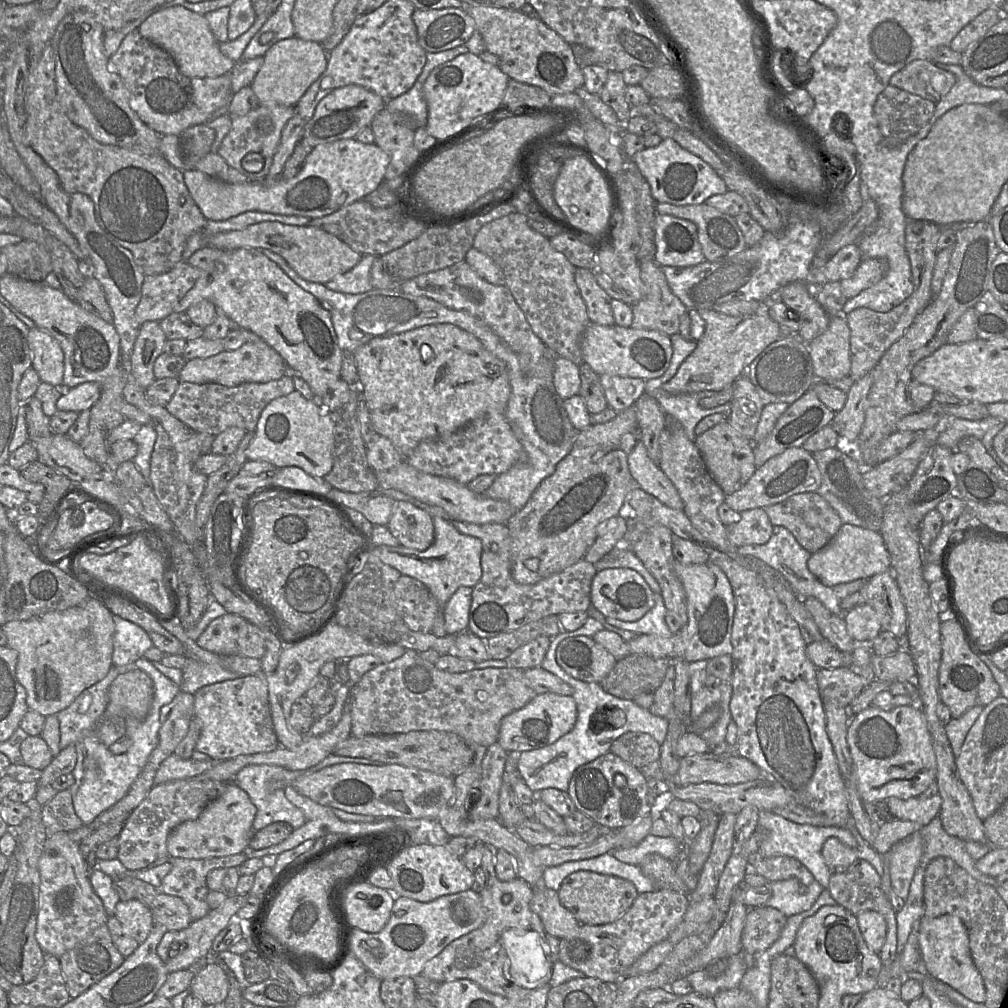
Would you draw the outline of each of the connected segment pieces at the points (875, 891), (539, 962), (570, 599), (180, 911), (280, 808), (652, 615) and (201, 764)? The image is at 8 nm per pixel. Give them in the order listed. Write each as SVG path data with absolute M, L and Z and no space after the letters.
M836 871L830 877L827 889L838 905L855 916L863 911L876 911L884 917L887 934L879 956L883 965L891 964L897 955L897 912L880 886L866 885L846 871Z
M483 845L481 868L485 885L480 893L486 920L477 929L452 941L424 966L423 974L438 983L468 979L485 990L508 999L522 999L531 990L550 982L553 963L546 948L546 932L540 917L531 910L534 887L523 879L500 881L495 871L495 850Z
M451 520L462 534L482 541L482 577L472 590L468 631L482 640L511 632L548 615L587 611L591 604L591 583L598 572L584 558L561 572L554 573L535 584L519 584L511 573L511 537L505 524L474 524Z
M159 892L154 898L151 908L154 922L163 925L167 931L186 929L192 922L185 902L176 896Z
M330 754L318 764L305 770L293 771L280 766L266 764L252 764L245 766L241 771L237 773L233 780L233 783L242 788L248 794L250 800L257 808L257 813L253 821L253 830L258 831L263 827L278 821L287 822L294 829L301 827L306 821L305 815L298 807L296 807L286 798L285 788L291 786L292 783L299 777L307 776L325 767L341 763L385 765L367 758L354 758Z
M654 593L654 606L639 620L633 622L622 621L606 617L606 621L618 628L632 631L635 634L654 634L661 637L670 637L673 633L665 622L668 611L660 593Z
M173 753L160 764L153 782L154 785L158 785L172 780L195 777L220 762L222 761L196 761L193 759L182 759Z

